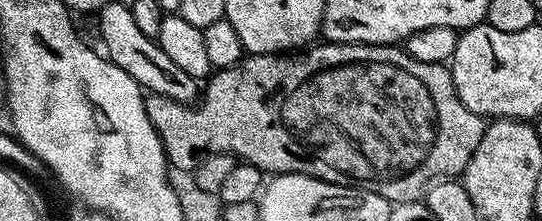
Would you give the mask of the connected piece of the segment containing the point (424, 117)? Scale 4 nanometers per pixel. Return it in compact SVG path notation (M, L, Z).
M322 44L311 47L316 47L316 49L308 48L306 51L296 52L294 55L256 53L244 56L237 64L231 65L227 69L212 72L202 90L201 100L198 103L184 103L168 97L148 96L146 102L149 123L153 123L157 135L161 139L168 162L174 168L176 165L179 169L194 171L203 159L211 153L234 153L236 158L255 165L267 175L304 173L306 177L316 177L334 185L353 185L361 189L368 189L392 203L419 201L432 183L440 179L455 179L460 176L461 166L465 161L465 153L455 149L459 137L455 134L455 125L451 121L467 121L467 146L465 149L468 154L477 151L477 143L481 143L483 138L485 121L473 111L469 111L465 107L465 103L461 103L461 99L455 96L455 84L451 78L451 70L446 64L421 63L421 59L413 59L402 48L395 45Z

